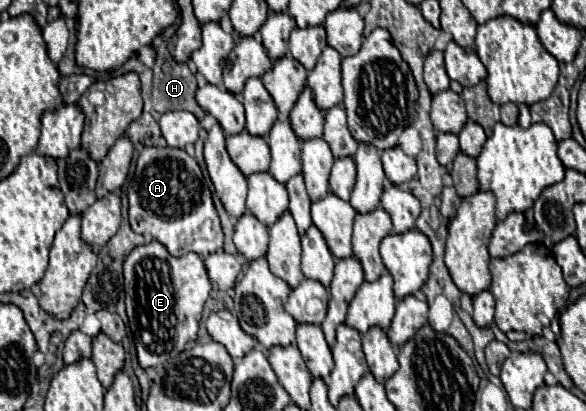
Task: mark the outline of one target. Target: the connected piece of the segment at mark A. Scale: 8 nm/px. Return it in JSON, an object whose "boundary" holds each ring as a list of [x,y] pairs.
{"boundary":[[[143,148],[137,158],[135,178],[129,184],[129,222],[133,232],[151,234],[171,256],[195,252],[213,254],[223,246],[223,230],[211,192],[195,158],[179,148]]]}

